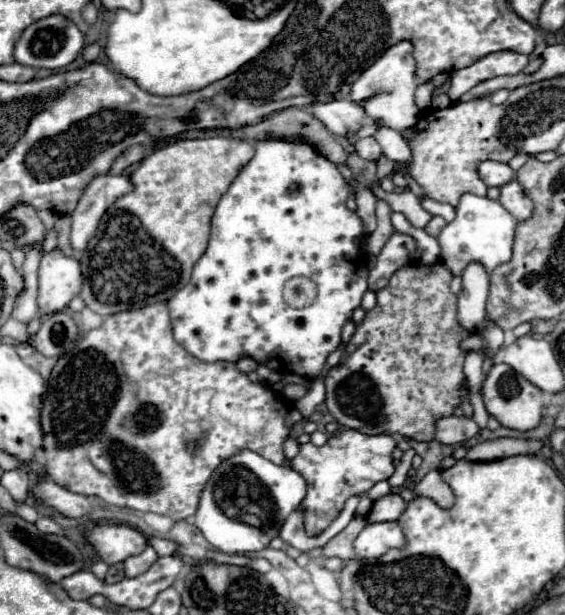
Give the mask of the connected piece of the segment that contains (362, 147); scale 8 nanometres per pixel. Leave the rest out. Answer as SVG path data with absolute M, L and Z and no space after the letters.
M364 137L356 141L356 151L364 155L364 159L378 159L382 155L382 149L374 137Z

